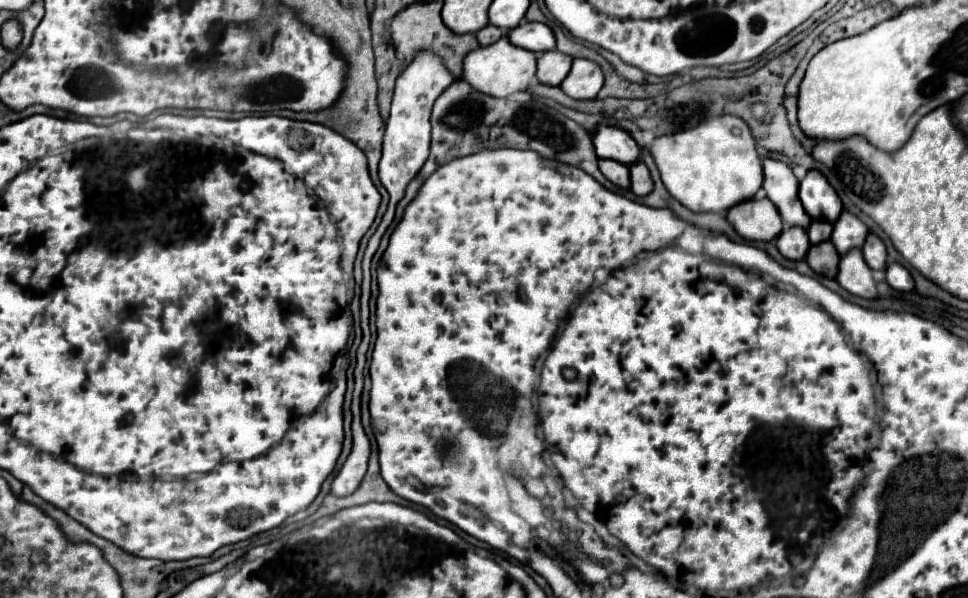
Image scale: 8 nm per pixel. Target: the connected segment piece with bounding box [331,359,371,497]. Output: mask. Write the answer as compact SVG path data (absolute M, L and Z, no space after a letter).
M365 359L357 361L357 369L355 369L355 391L353 391L353 451L349 455L349 459L345 461L345 465L341 467L341 471L337 473L337 477L333 479L331 485L331 495L335 497L345 497L351 495L363 481L365 473L367 473L367 461L371 455L371 443L369 437L363 431L361 425L361 389L363 389L363 367L365 367Z

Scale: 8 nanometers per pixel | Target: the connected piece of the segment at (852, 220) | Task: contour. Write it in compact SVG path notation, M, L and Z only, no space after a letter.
M843 211L837 219L837 223L833 225L831 241L843 257L843 253L849 253L851 249L861 249L863 241L867 239L867 233L869 233L869 229L865 223L861 223L855 215Z

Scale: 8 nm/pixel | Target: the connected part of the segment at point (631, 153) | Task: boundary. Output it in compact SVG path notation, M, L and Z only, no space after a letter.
M601 125L599 129L595 129L593 145L599 159L613 159L623 165L633 165L641 159L639 145L629 137L629 133L617 127Z

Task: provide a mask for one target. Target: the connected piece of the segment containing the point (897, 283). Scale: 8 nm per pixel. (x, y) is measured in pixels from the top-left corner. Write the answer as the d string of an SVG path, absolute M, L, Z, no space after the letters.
M889 263L887 269L885 269L885 273L887 273L887 283L889 283L895 291L905 291L905 293L909 293L909 291L915 289L915 283L913 283L909 271L907 271L905 267L901 267L899 263Z

